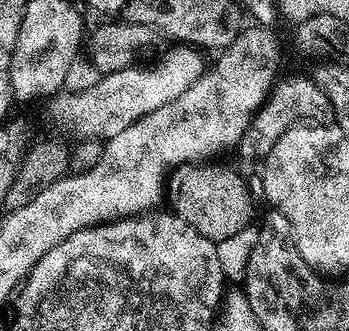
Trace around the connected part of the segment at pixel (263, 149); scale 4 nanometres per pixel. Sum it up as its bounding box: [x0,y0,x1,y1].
[236,76,333,161]

